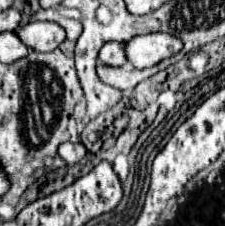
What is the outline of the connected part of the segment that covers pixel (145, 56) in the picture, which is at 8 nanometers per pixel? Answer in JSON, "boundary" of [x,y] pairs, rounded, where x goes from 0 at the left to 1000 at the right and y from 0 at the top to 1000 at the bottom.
{"boundary":[[[658,146],[560,190],[560,252],[604,305],[649,305],[782,243],[809,208],[818,190],[756,146]]]}

